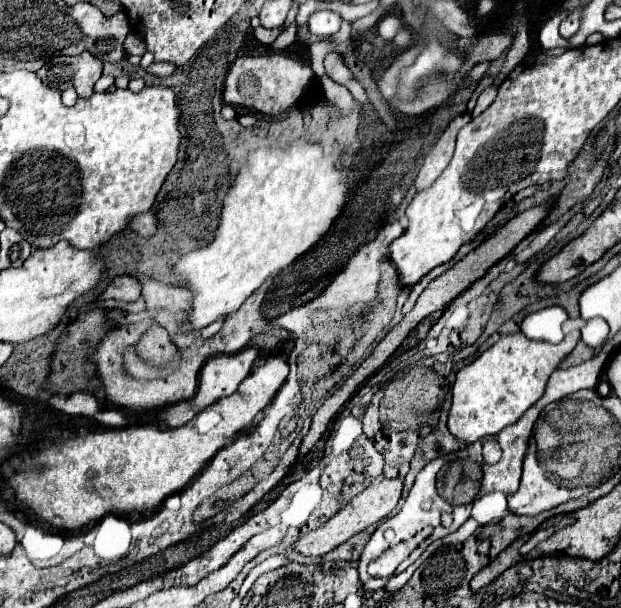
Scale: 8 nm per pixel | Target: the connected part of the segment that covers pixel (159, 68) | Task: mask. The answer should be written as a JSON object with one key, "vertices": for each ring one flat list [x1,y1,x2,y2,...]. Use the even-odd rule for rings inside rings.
{"vertices":[[153,62,148,68,147,72,159,76,168,77,176,70,176,66,170,63,156,63]]}

